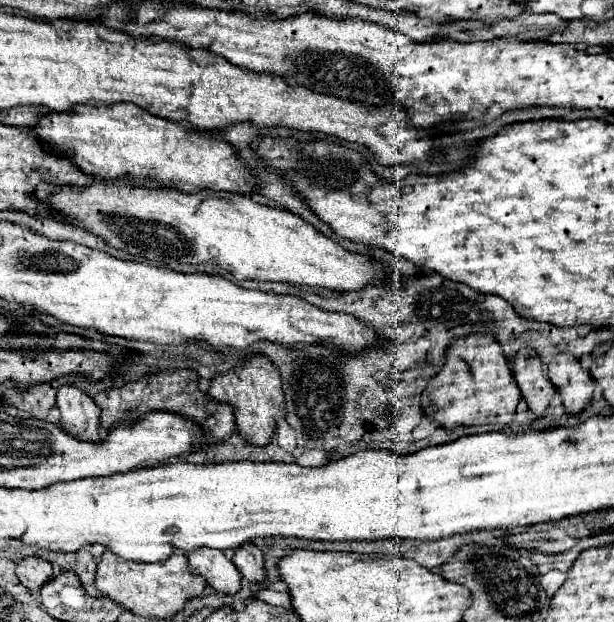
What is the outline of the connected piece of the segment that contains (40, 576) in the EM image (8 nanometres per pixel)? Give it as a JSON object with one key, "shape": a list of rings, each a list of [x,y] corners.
{"shape":[[[26,556],[16,562],[16,576],[30,592],[36,592],[44,582],[48,582],[48,578],[54,576],[54,568],[44,558]]]}

